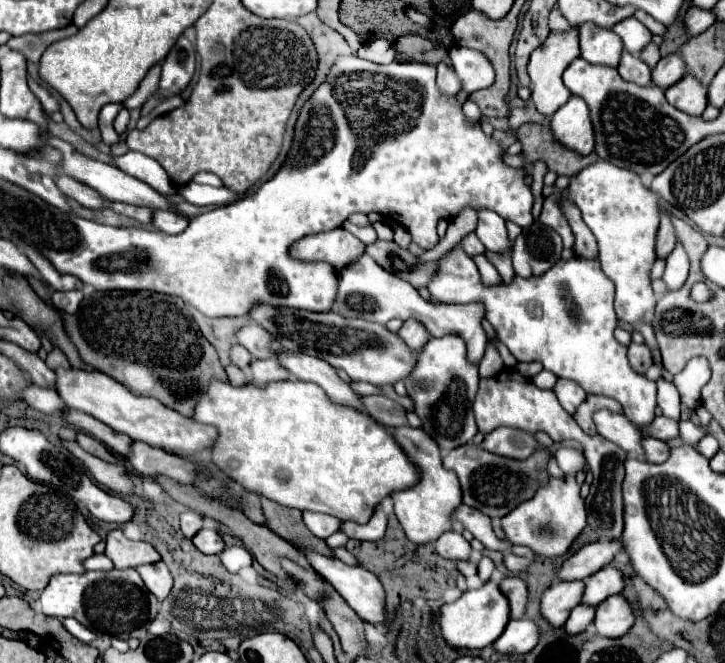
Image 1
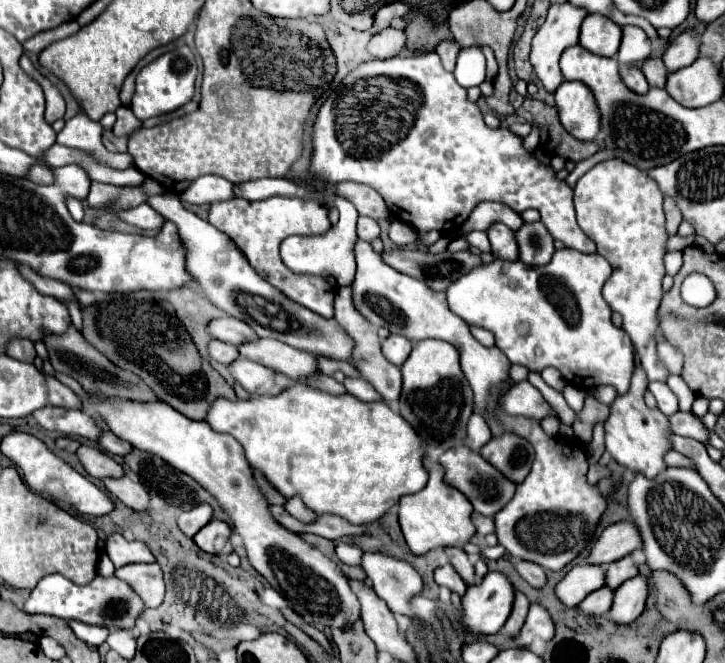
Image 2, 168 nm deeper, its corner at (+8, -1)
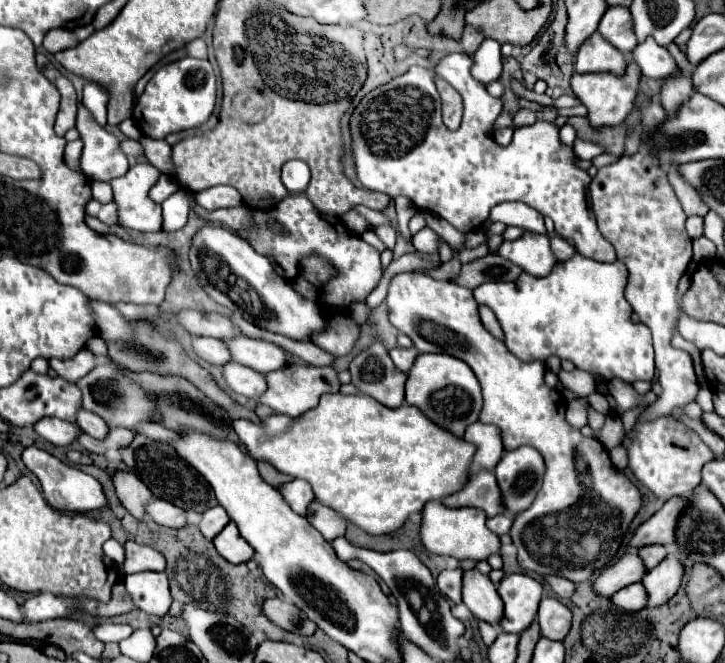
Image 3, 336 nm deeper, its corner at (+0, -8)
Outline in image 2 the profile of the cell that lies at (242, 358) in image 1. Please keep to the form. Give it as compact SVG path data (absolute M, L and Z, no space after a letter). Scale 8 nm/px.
M211 340L207 344L207 350L209 350L209 356L221 364L231 364L235 358L239 358L239 352L237 352L237 346L233 344L225 344L221 340Z

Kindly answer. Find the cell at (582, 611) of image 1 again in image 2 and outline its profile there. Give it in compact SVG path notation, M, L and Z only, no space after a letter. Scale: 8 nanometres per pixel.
M603 586L603 588L591 592L591 594L579 604L579 608L581 608L581 610L587 610L587 614L605 614L605 612L611 610L613 594L615 594L613 588Z

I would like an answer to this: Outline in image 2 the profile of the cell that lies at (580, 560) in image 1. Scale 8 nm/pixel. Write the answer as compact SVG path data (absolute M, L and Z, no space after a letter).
M633 520L611 524L603 530L603 534L593 542L591 554L587 558L589 564L609 564L615 562L633 550L641 548L643 540L639 534L639 528Z

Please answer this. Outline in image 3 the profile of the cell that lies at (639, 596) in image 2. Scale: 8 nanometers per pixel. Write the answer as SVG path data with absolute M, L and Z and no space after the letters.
M671 553L663 559L651 573L645 573L643 585L647 589L647 605L645 607L659 607L667 603L679 589L683 575L683 565L679 553Z

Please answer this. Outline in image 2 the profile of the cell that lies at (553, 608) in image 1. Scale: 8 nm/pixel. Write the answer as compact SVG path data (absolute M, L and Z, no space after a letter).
M577 564L557 584L557 596L565 606L577 606L587 594L605 586L605 566Z

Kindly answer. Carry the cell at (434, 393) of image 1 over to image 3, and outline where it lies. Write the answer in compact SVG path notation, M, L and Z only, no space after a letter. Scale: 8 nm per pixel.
M421 353L409 371L405 383L405 401L417 407L429 421L447 429L455 437L463 437L465 429L479 419L481 413L481 387L465 361L441 353Z

